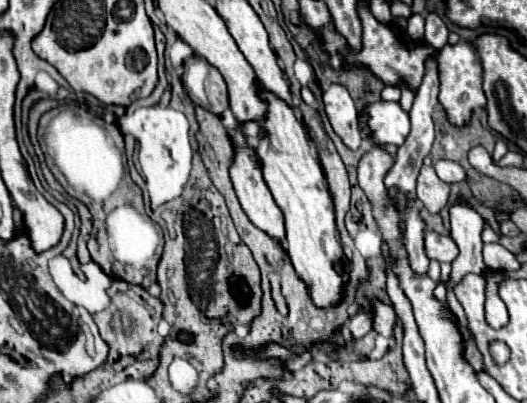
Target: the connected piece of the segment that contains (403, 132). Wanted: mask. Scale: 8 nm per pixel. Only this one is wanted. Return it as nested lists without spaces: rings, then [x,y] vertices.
[[[377,101],[367,105],[361,111],[363,117],[367,117],[369,137],[373,143],[383,145],[401,145],[407,137],[407,131],[411,129],[409,115],[399,107],[399,103],[389,101]]]

